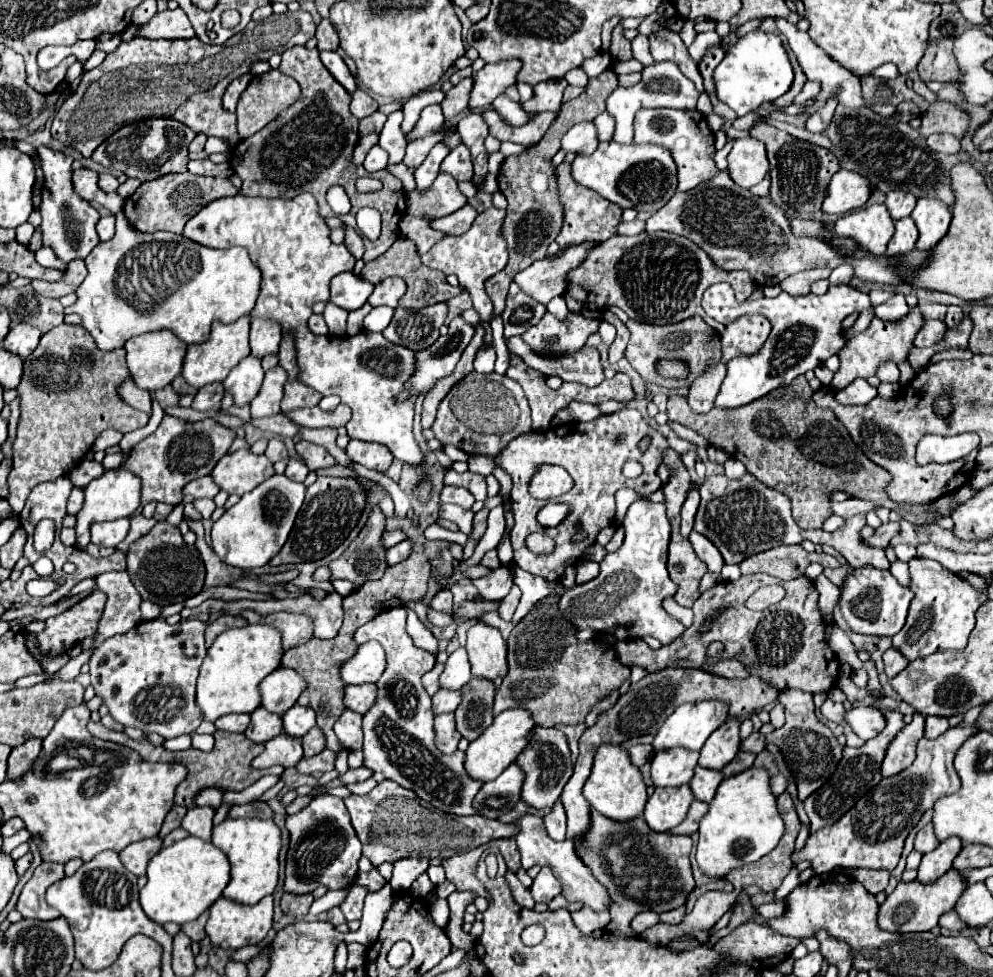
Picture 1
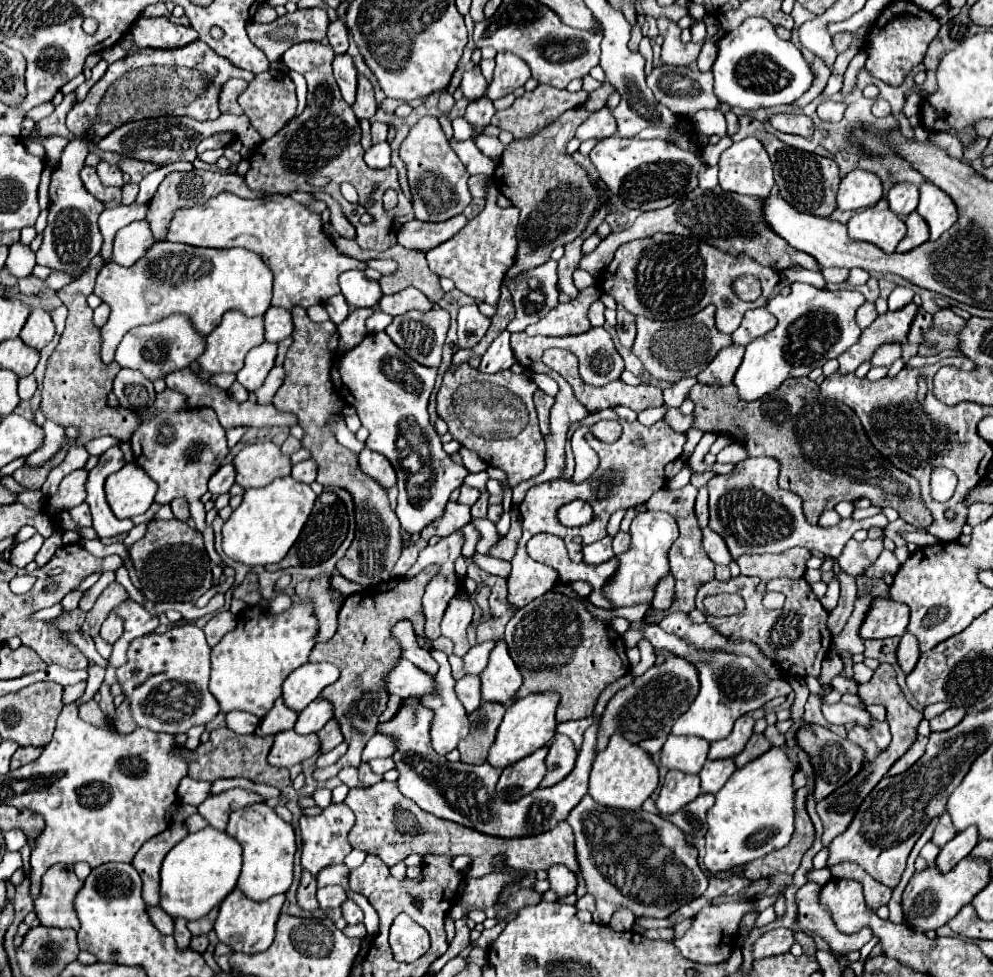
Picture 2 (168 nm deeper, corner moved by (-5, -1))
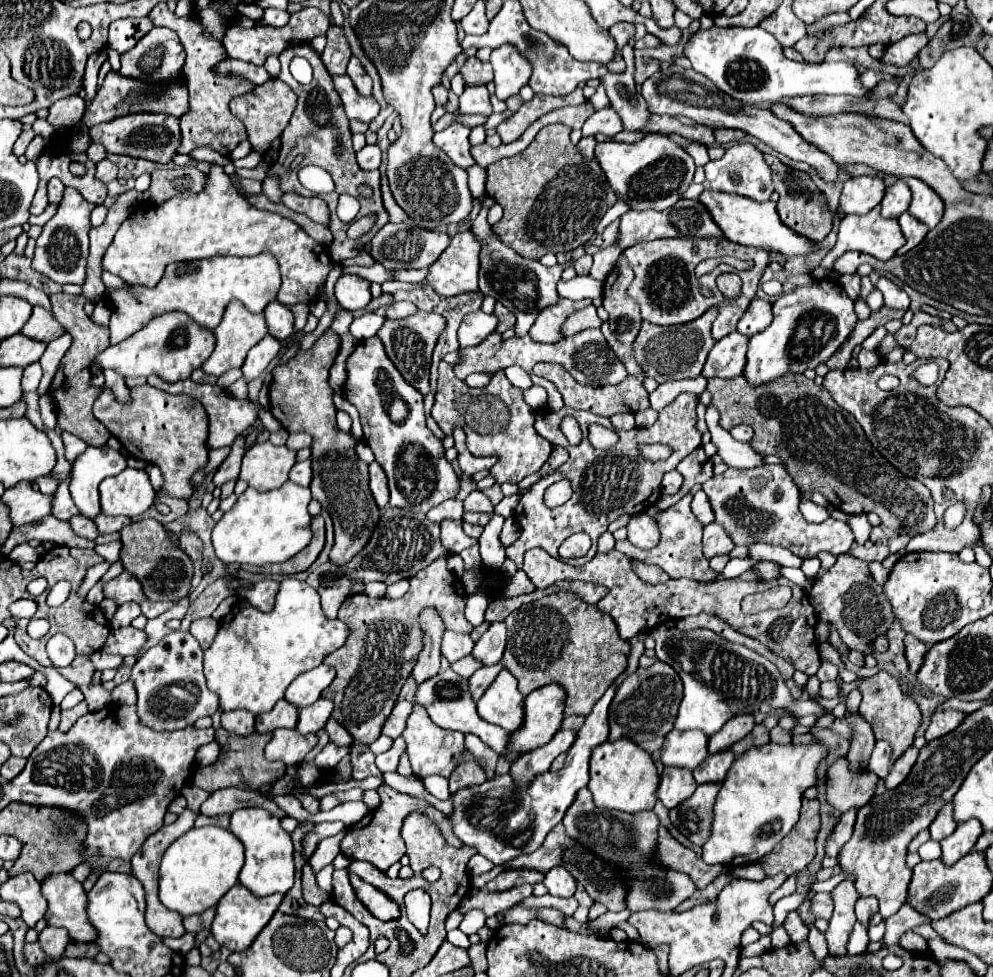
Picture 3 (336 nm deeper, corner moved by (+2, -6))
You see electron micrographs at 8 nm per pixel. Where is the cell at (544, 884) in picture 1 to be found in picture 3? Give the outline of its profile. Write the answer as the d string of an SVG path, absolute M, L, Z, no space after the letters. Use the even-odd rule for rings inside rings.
M556 866L550 872L546 872L544 886L548 888L548 892L552 896L570 898L574 894L574 890L576 890L576 880L572 878L572 874L564 866Z

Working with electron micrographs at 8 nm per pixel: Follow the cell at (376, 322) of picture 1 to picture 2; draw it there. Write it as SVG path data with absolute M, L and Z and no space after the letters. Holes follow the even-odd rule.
M375 311L369 319L367 319L367 333L377 333L377 331L385 331L385 327L391 323L391 315L383 313L383 311Z

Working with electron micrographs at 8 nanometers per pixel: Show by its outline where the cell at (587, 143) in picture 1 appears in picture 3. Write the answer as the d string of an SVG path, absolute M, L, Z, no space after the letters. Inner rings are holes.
M612 108L594 112L582 126L584 136L596 136L596 134L616 136L618 132L622 132L622 122L620 122L620 116Z

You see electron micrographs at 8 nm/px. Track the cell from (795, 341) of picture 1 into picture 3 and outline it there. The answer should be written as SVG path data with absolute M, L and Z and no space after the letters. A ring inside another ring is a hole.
M834 280L814 282L812 286L800 286L790 294L782 294L772 304L774 320L756 336L750 338L744 378L750 386L762 386L788 372L802 374L808 368L808 360L816 354L816 366L824 364L846 342L856 326L854 302L844 288Z

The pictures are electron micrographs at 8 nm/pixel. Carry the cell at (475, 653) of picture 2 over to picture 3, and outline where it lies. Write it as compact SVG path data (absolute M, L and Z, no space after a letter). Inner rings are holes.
M496 622L476 642L472 656L478 662L482 662L484 666L492 666L502 660L504 646L506 646L506 626L504 626L504 622Z

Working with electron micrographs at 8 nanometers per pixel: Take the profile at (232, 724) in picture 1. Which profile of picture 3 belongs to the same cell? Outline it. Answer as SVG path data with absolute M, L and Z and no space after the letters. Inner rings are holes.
M248 710L222 712L222 728L236 736L248 736L254 732L254 714Z

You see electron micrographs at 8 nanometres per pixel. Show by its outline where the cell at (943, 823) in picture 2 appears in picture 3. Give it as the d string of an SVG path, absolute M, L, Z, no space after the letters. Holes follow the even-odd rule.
M946 804L946 806L938 812L936 820L934 820L932 826L930 826L932 840L940 842L942 838L950 836L954 830L956 830L956 822L954 822L954 818L952 818L952 804Z

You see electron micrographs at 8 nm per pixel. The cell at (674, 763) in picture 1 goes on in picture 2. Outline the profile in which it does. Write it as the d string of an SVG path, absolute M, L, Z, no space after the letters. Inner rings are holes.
M669 735L661 749L661 763L667 769L677 769L683 773L699 773L707 759L709 743L699 737Z

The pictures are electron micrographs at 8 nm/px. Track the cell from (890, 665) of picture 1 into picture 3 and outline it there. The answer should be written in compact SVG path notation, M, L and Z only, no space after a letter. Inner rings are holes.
M904 636L904 646L906 646L906 660L908 660L908 668L912 674L916 674L922 666L922 660L924 660L924 654L928 652L930 646L926 646L924 642L918 642L914 636Z

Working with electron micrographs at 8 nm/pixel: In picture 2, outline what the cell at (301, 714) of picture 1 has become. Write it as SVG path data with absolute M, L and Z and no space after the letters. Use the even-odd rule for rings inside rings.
M315 699L311 705L307 705L295 723L295 731L301 735L317 733L325 727L325 723L333 717L333 705L327 699Z

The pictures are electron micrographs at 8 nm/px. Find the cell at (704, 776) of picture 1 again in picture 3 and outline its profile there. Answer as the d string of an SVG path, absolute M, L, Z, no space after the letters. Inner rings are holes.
M724 750L724 752L718 752L718 754L712 754L708 756L692 774L694 774L694 780L698 784L704 784L704 782L724 782L726 778L726 772L730 770L734 762L734 754L732 750Z

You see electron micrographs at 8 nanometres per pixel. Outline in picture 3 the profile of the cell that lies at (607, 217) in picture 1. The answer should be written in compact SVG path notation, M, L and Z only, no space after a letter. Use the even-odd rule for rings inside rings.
M582 138L576 148L578 152L584 156L584 158L594 158L594 146L596 146L596 140L594 138Z

